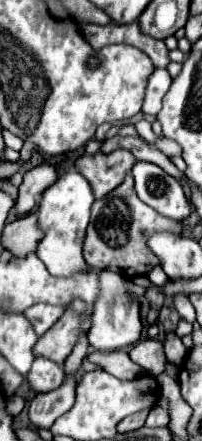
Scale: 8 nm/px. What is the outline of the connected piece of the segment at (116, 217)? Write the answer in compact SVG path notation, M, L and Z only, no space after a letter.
M131 173L125 177L125 181L111 193L107 193L103 199L97 199L91 209L91 225L87 227L87 237L83 245L85 261L93 269L111 269L115 273L121 273L125 277L137 277L147 275L153 267L159 265L159 259L155 259L155 253L151 253L147 239L151 233L169 231L169 233L183 233L183 223L173 221L145 205L133 187Z

